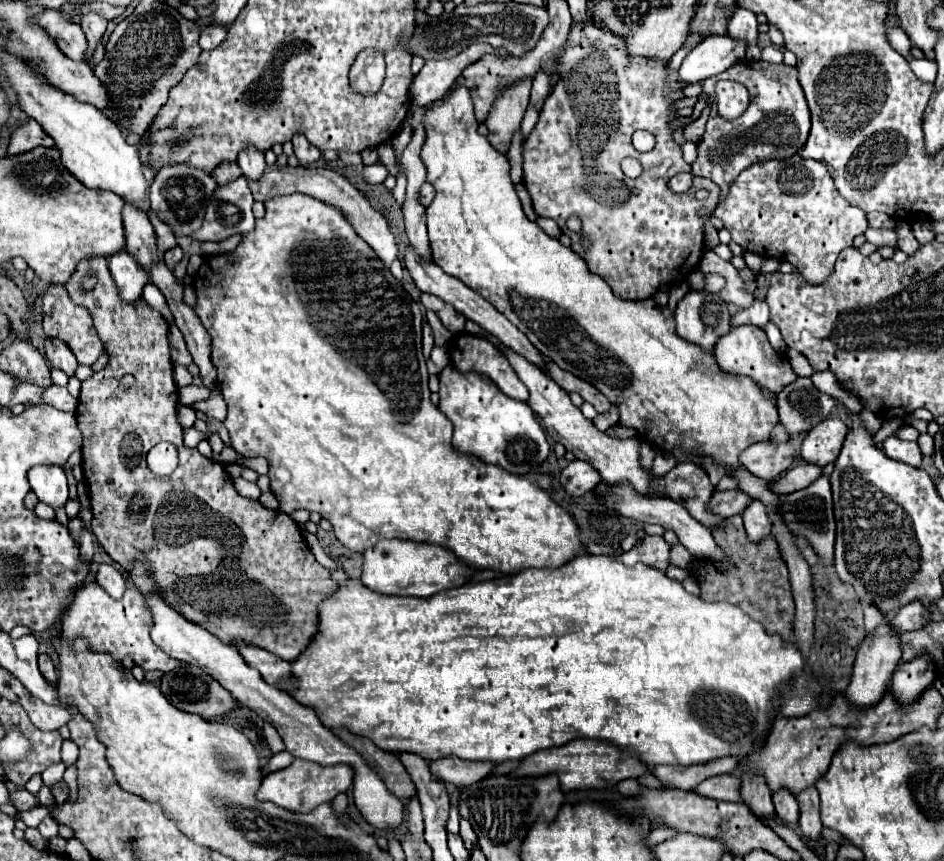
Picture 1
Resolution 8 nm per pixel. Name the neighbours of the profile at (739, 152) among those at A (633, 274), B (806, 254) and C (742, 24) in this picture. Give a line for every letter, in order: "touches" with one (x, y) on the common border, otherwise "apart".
A: touches (712, 182)
B: touches (754, 163)
C: touches (752, 60)

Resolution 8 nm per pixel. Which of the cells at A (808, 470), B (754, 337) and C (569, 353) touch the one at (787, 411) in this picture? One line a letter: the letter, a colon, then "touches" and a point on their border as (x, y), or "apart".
A: apart
B: touches (787, 385)
C: touches (777, 412)

